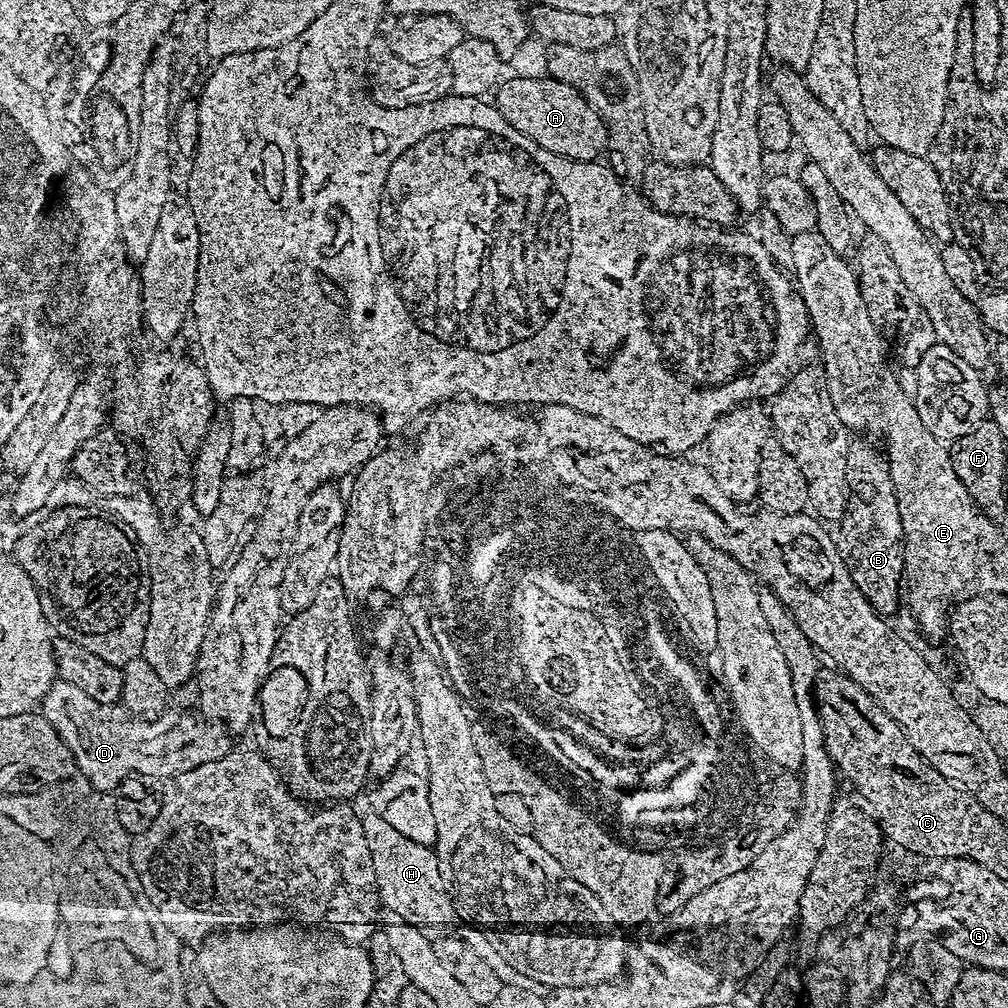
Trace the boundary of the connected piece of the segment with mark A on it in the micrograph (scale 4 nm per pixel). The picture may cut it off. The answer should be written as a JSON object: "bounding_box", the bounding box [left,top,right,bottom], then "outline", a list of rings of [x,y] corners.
{"bounding_box":[494,76,608,162],"outline":[[[512,76],[506,80],[495,89],[494,103],[502,118],[506,118],[514,130],[567,160],[592,162],[599,157],[596,156],[599,152],[601,155],[605,151],[608,130],[604,126],[604,119],[580,97],[571,84],[563,84],[551,78]]]}

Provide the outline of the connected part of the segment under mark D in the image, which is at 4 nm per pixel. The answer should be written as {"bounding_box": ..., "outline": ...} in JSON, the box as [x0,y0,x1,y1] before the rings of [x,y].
{"bounding_box":[42,678,233,790],"outline":[[[59,678],[53,680],[50,690],[48,691],[48,695],[45,696],[42,701],[42,715],[48,719],[50,726],[54,726],[54,730],[60,735],[62,742],[66,742],[66,746],[70,750],[70,754],[76,763],[77,773],[79,773],[83,779],[87,780],[93,788],[101,790],[115,790],[115,788],[117,788],[117,786],[119,786],[119,784],[123,782],[127,776],[139,776],[141,778],[152,778],[148,776],[164,776],[163,778],[171,778],[173,776],[177,776],[178,774],[182,774],[186,770],[194,770],[194,766],[206,766],[206,762],[218,762],[218,758],[225,756],[225,754],[227,754],[233,747],[233,737],[229,735],[229,733],[225,731],[221,725],[215,722],[209,722],[201,718],[199,715],[196,715],[196,717],[191,716],[188,712],[172,711],[173,710],[165,710],[159,713],[159,715],[155,718],[141,718],[131,714],[123,714],[124,716],[118,716],[113,713],[115,711],[111,707],[95,703],[94,698],[90,698],[84,691],[78,690],[78,686],[70,686],[70,682],[66,682],[65,680],[61,680]]]}

